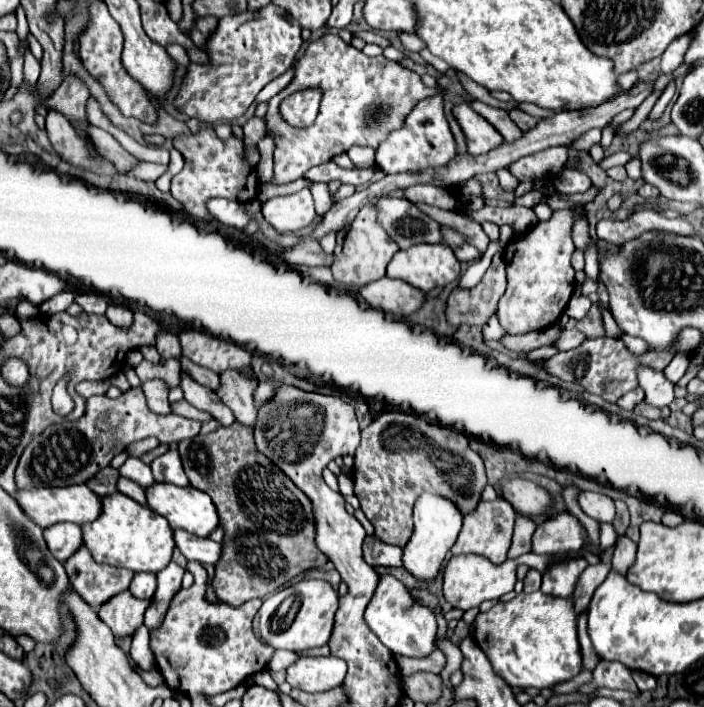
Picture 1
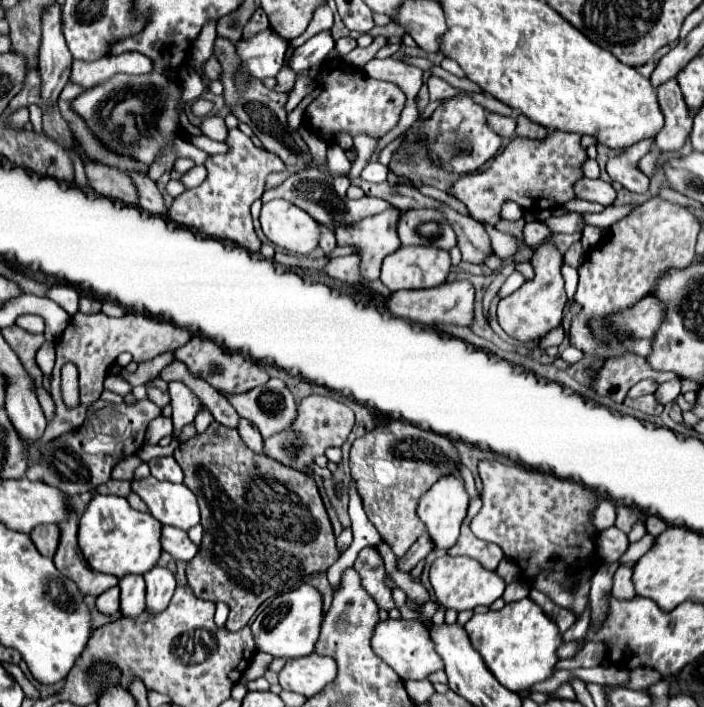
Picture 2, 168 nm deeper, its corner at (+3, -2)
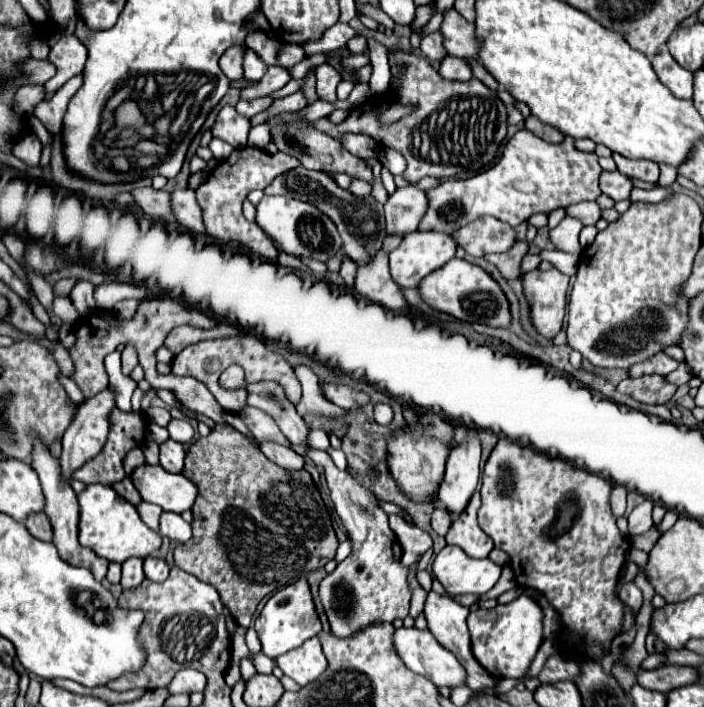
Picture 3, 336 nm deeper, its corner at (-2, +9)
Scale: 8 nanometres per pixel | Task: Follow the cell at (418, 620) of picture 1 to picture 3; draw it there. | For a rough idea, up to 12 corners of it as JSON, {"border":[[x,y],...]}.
{"border":[[397,628],[403,664],[437,688],[465,684],[465,670],[429,630]]}

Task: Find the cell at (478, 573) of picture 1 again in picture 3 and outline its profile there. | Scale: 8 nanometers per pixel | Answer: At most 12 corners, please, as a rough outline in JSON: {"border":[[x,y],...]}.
{"border":[[457,546],[435,556],[433,574],[453,596],[485,594],[501,566]]}

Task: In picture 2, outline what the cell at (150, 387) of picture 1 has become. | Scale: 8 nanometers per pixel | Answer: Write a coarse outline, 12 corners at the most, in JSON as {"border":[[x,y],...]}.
{"border":[[158,417],[148,425],[146,443],[172,435],[172,421]]}

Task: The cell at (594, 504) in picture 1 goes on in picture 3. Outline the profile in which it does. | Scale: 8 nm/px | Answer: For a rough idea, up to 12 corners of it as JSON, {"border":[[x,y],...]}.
{"border":[[623,486],[611,490],[611,510],[617,518],[625,512],[627,490]]}

